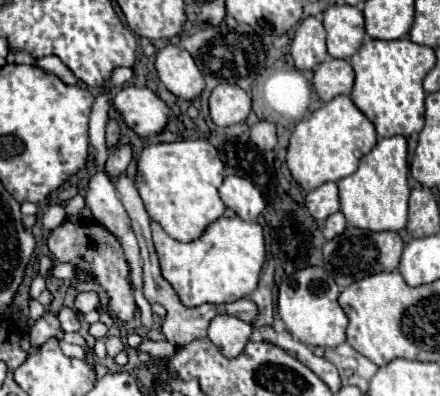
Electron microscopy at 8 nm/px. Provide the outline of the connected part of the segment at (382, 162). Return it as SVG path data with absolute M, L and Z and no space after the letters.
M403 136L381 138L375 148L361 158L359 170L343 180L339 180L339 198L341 212L347 218L349 226L383 232L393 230L399 232L407 224L407 140Z

